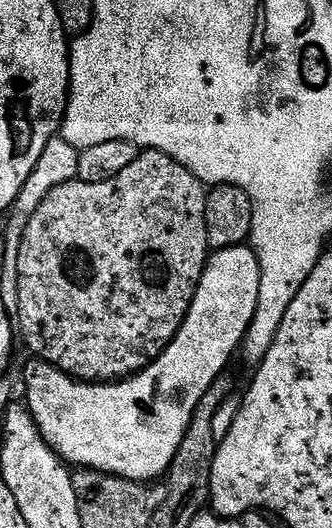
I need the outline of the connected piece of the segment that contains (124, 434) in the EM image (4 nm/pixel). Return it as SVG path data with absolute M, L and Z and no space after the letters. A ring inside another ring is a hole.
M250 245L230 246L224 250L217 250L208 257L207 266L203 269L203 275L199 281L199 287L193 296L193 304L189 308L189 312L185 316L185 320L181 324L177 336L167 345L165 352L161 352L161 356L156 362L150 362L139 373L132 374L131 377L117 382L96 384L93 382L80 382L74 378L70 378L65 372L61 372L56 366L50 366L47 362L31 360L31 363L26 363L23 372L25 405L30 410L33 420L37 424L37 428L41 432L41 436L49 444L49 448L53 448L56 454L71 468L96 470L102 474L115 474L118 478L133 480L134 482L155 482L156 480L162 479L167 471L171 469L173 456L177 456L177 448L181 448L181 440L189 428L189 420L193 416L193 412L197 408L201 396L205 396L205 392L209 392L209 388L226 371L223 369L230 364L231 357L237 354L237 351L242 347L243 337L247 334L249 324L253 320L253 312L257 308L257 292L260 288L261 276L259 275L259 261Z

